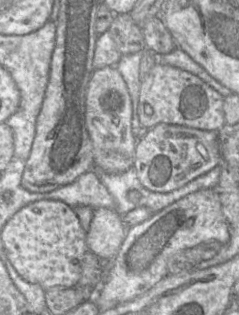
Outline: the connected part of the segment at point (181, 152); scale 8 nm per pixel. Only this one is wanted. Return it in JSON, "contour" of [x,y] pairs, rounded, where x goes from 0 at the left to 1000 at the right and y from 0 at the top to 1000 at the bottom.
{"contour":[[[665,390],[619,413],[590,441],[573,441],[565,508],[556,530],[569,540],[586,581],[619,603],[661,613],[703,613],[749,600],[833,559],[916,527],[925,486],[908,419],[795,406],[762,397]]]}

